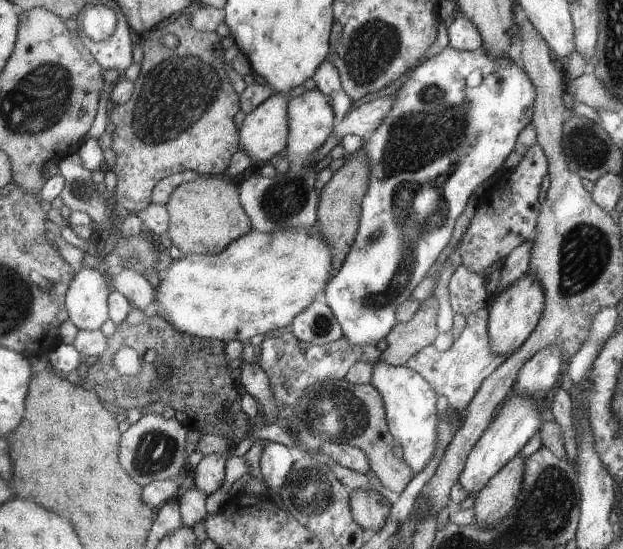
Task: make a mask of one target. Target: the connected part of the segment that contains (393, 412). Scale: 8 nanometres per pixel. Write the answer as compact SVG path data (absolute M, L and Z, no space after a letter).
M383 361L373 364L369 383L373 384L384 401L385 418L396 444L403 449L402 459L417 474L436 455L438 429L436 429L436 393L429 382L417 371L401 366L391 366Z

